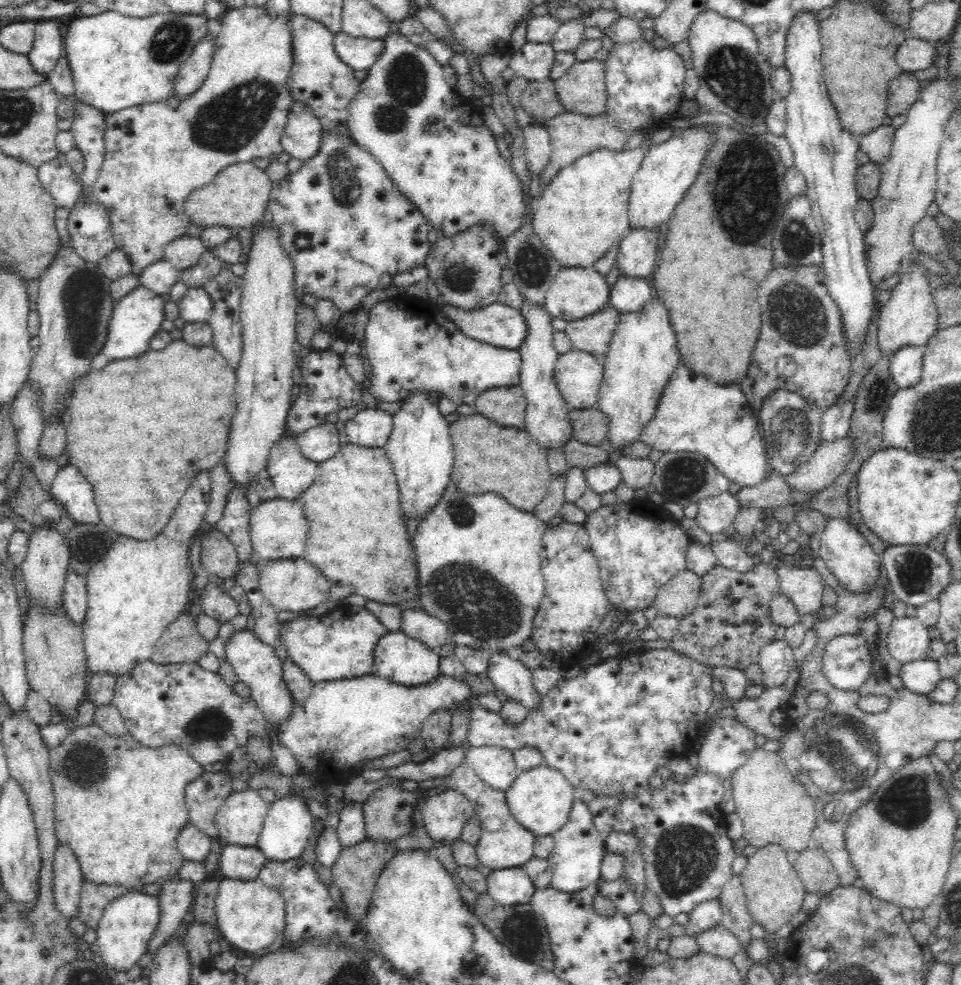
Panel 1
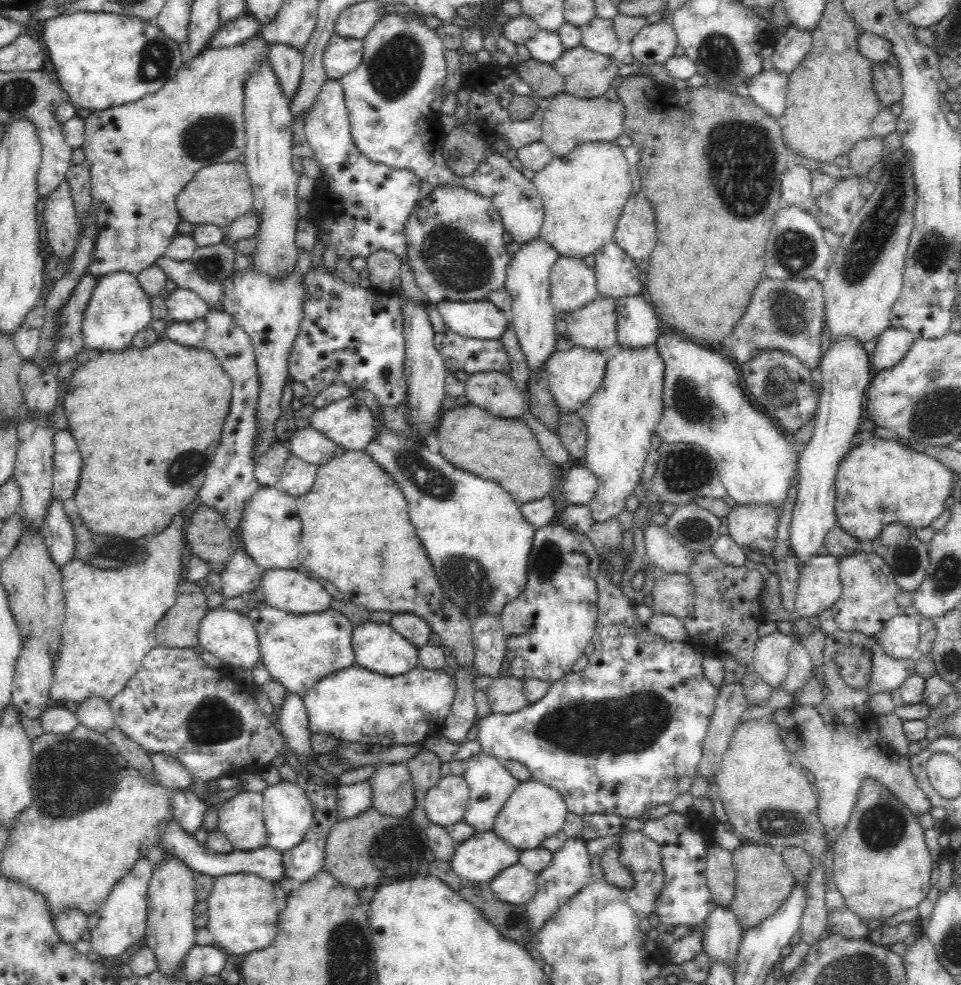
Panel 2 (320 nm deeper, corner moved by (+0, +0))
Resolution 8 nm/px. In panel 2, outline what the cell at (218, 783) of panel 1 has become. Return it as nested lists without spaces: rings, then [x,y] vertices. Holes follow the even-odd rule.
[[[148,752],[156,779],[166,789],[190,790],[193,776],[176,758],[162,753]]]

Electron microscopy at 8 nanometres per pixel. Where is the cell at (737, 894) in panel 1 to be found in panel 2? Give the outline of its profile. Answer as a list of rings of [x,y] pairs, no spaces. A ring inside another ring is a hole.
[[[715,839],[706,848],[707,885],[711,897],[722,906],[730,907],[735,890],[735,866],[730,851],[718,844]]]

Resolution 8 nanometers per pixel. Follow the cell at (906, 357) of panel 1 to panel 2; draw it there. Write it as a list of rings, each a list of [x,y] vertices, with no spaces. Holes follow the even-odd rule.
[[[888,327],[876,337],[875,349],[869,356],[870,362],[879,371],[892,368],[904,358],[915,339],[915,336],[904,328]]]

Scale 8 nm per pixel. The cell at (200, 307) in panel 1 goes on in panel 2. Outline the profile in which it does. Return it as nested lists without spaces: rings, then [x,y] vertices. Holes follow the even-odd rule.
[[[178,287],[165,299],[168,316],[176,323],[193,322],[205,318],[209,304],[193,290]]]

